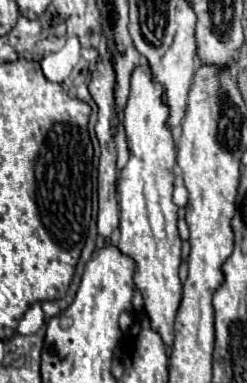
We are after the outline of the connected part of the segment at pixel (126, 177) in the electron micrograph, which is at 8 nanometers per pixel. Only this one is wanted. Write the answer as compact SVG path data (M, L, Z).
M141 63L131 75L131 91L123 111L123 127L129 143L129 161L119 175L121 235L119 249L137 263L135 287L141 291L153 329L163 337L167 347L175 339L175 315L181 303L183 285L179 281L181 237L177 231L177 205L173 203L177 149L173 133L167 127L169 107L163 101L163 87L153 79L151 69Z

